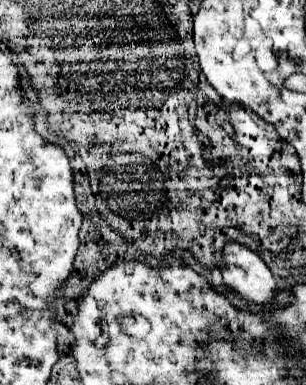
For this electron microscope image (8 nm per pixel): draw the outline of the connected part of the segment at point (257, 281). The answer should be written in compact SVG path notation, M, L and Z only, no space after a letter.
M229 241L223 247L223 281L243 299L251 303L269 303L275 295L277 283L265 261L251 249Z

